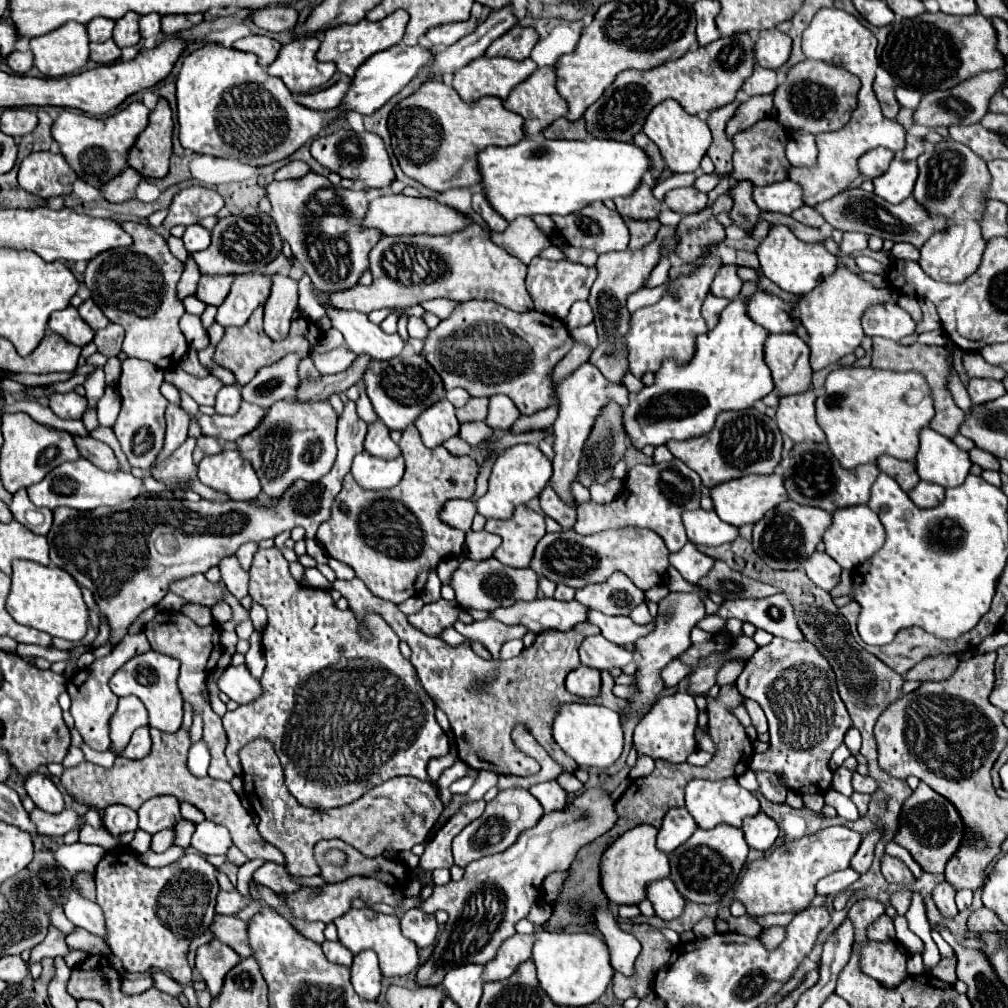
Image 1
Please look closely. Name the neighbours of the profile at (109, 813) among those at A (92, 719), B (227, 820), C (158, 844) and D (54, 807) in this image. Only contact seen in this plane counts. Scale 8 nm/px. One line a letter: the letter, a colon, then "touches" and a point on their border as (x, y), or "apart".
A: apart
B: touches (120, 804)
C: apart
D: apart

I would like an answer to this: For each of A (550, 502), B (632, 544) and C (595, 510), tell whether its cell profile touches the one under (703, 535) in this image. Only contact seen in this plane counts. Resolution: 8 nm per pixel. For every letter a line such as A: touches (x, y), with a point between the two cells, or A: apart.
A: apart
B: apart
C: touches (684, 524)

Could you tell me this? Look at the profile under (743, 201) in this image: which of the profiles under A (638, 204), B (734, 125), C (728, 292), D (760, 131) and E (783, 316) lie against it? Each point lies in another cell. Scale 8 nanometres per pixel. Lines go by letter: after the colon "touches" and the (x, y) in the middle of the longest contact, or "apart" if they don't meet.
A: apart
B: apart
C: apart
D: touches (745, 179)
E: apart

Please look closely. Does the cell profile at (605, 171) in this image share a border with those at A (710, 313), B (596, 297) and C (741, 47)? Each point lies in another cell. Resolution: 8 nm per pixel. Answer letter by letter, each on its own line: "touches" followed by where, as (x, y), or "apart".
A: apart
B: apart
C: touches (610, 138)

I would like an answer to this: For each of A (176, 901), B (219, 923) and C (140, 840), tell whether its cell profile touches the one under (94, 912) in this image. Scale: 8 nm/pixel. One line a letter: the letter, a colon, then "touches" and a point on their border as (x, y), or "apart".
A: touches (103, 917)
B: apart
C: apart

